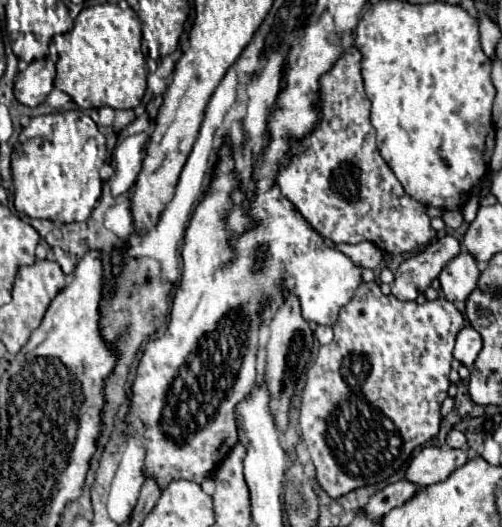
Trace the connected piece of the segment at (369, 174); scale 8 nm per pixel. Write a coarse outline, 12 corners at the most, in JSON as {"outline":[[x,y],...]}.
{"outline":[[360,50],[320,76],[318,126],[276,184],[328,242],[436,238],[376,146]]}

